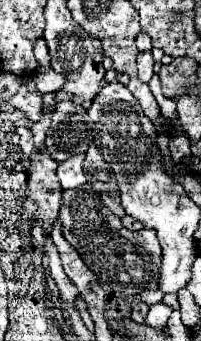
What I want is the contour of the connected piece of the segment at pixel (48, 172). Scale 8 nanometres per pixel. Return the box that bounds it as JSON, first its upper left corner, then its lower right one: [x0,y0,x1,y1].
[29,148,61,238]

